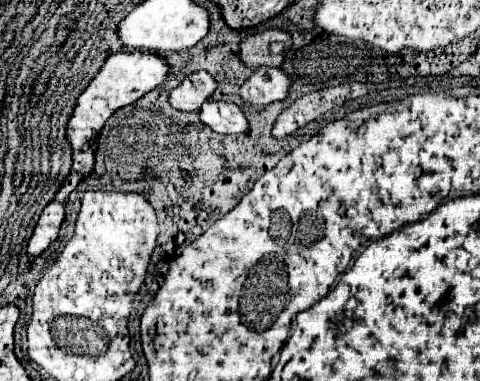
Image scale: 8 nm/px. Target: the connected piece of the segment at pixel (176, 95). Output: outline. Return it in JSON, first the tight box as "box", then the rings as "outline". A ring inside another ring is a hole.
{"box":[169,70,217,112],"outline":[[[205,70],[193,72],[175,90],[171,90],[169,104],[177,110],[199,112],[199,106],[205,100],[209,100],[209,96],[213,94],[215,88],[217,88],[215,80]]]}

